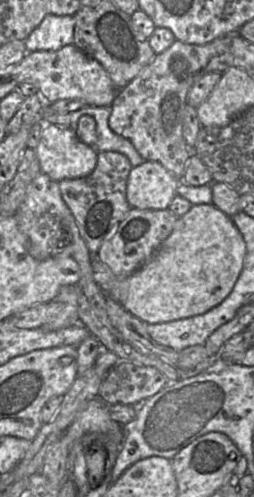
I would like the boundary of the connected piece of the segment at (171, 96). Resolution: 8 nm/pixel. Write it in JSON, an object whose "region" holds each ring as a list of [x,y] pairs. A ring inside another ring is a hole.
{"region":[[[231,35],[204,45],[176,40],[125,87],[117,90],[109,118],[111,130],[128,139],[145,161],[161,163],[179,182],[183,181],[186,163],[191,155],[184,135],[184,114],[189,91],[197,78],[205,73],[223,73],[232,66]]]}

